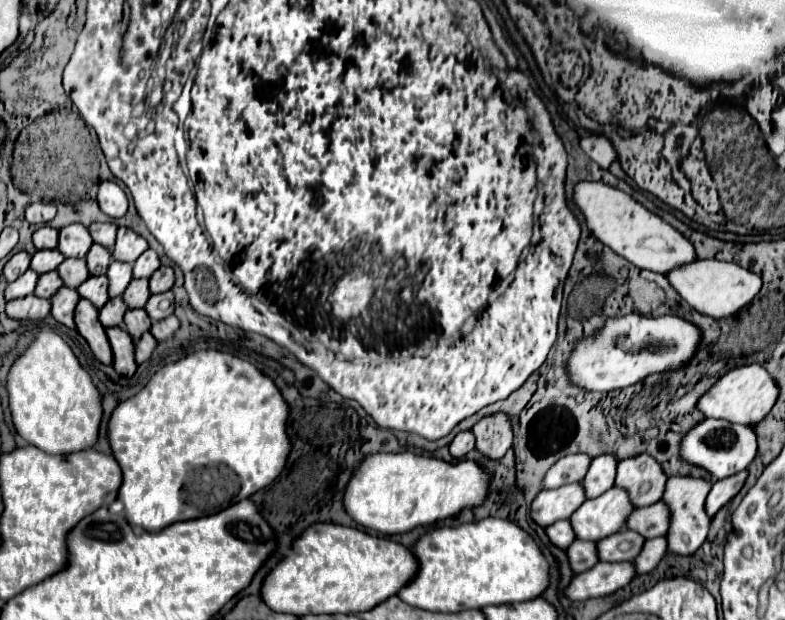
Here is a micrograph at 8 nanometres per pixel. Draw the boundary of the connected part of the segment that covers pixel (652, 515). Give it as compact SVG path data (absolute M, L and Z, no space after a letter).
M657 501L649 507L635 509L627 529L635 529L635 531L643 533L643 537L651 539L651 537L661 537L663 533L667 535L669 523L671 523L671 511L669 511L667 503Z

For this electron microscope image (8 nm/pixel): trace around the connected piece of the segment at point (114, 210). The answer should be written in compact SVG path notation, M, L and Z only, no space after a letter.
M103 181L99 185L97 201L99 201L101 211L107 213L109 217L123 217L129 209L129 201L127 201L125 191L113 181Z

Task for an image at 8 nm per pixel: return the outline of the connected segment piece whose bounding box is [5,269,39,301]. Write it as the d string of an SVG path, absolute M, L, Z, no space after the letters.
M29 269L29 271L27 271L27 273L23 273L17 281L7 283L5 299L7 299L7 301L13 301L13 299L19 299L19 297L33 295L35 285L37 285L37 279L39 279L39 273L35 273L35 271L31 271L31 269Z

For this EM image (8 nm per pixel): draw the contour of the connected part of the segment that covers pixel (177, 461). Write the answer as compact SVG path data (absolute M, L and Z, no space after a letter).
M207 349L207 351L197 351L177 363L169 363L163 369L159 369L153 379L131 399L123 401L117 405L117 409L113 411L113 417L109 421L109 441L115 453L115 459L119 461L121 469L123 469L123 485L119 489L119 501L125 503L125 517L131 525L139 525L147 531L161 531L177 521L189 521L189 519L199 519L205 515L213 515L219 513L231 505L235 505L237 501L243 501L247 497L251 497L253 493L257 493L259 489L271 485L281 471L285 469L287 457L293 449L293 443L287 435L287 419L289 419L289 403L283 399L281 391L277 389L277 385L273 383L271 377L263 375L253 363L239 359L231 353L223 353L223 351L215 351L215 349Z

